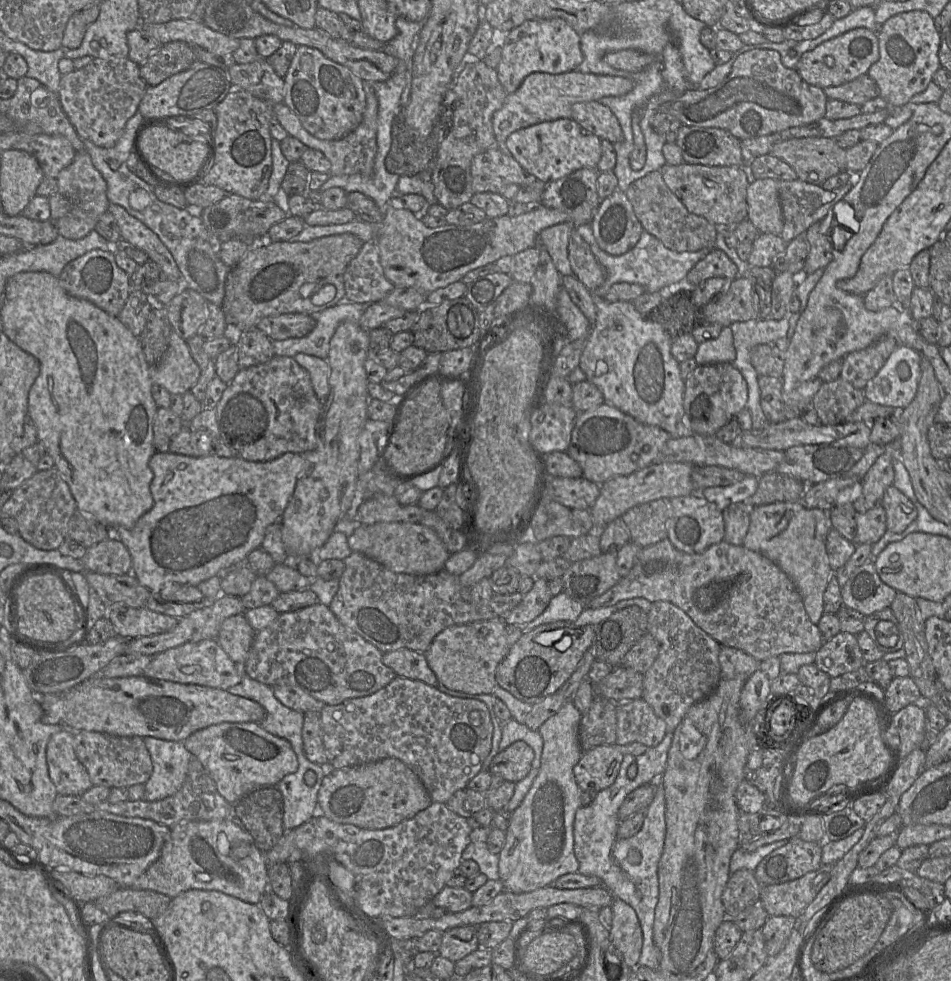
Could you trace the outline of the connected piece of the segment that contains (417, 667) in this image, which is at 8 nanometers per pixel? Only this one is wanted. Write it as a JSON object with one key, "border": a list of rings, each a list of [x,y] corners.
{"border":[[[401,648],[383,653],[382,662],[398,676],[419,680],[436,688],[439,684],[422,652]]]}

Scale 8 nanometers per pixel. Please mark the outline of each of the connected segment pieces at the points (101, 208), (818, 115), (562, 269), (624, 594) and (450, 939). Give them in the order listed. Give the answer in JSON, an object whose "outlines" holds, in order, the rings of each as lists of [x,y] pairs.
{"outlines":[[[[86,151],[76,152],[72,163],[62,169],[57,176],[58,193],[71,202],[70,211],[60,219],[53,221],[58,234],[70,240],[79,240],[95,229],[102,214],[108,211],[110,202],[107,198],[107,183],[93,166],[90,155]]],[[[753,49],[736,59],[729,75],[717,86],[705,90],[691,87],[680,97],[663,103],[658,111],[675,116],[682,125],[721,128],[744,140],[815,122],[825,117],[827,100],[822,88],[808,84],[795,69],[786,68],[777,51]]],[[[567,221],[547,227],[539,234],[539,243],[548,251],[562,276],[574,275],[568,258],[568,244],[573,227],[574,225]]],[[[668,538],[657,542],[654,545],[645,547],[639,553],[639,557],[636,560],[635,565],[630,572],[621,577],[619,582],[605,593],[591,600],[585,608],[604,608],[613,606],[621,600],[630,598],[645,598],[649,602],[654,603],[658,601],[667,601],[683,610],[693,622],[700,627],[703,631],[709,634],[715,639],[721,646],[728,646],[737,648],[743,652],[749,654],[758,661],[763,661],[769,657],[780,656],[784,653],[808,653],[816,652],[824,643],[824,639],[816,624],[813,624],[808,617],[802,598],[796,589],[792,580],[771,560],[764,557],[760,553],[749,550],[743,545],[736,546],[729,544],[722,540],[721,542],[714,544],[707,548],[704,552],[699,554],[689,554],[676,549]]],[[[459,926],[443,932],[441,946],[437,955],[455,963],[477,950],[480,947],[477,927]]]]}

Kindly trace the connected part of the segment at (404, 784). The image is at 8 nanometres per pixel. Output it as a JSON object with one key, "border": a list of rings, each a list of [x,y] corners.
{"border":[[[395,757],[335,769],[323,778],[318,791],[319,813],[337,823],[371,830],[396,826],[431,803],[431,797],[418,776]]]}

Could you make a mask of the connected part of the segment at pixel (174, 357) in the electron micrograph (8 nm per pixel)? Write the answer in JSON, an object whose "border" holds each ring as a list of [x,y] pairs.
{"border":[[[172,329],[161,361],[150,367],[153,385],[165,388],[171,395],[183,395],[191,392],[199,377],[200,369],[192,358],[188,345]]]}

